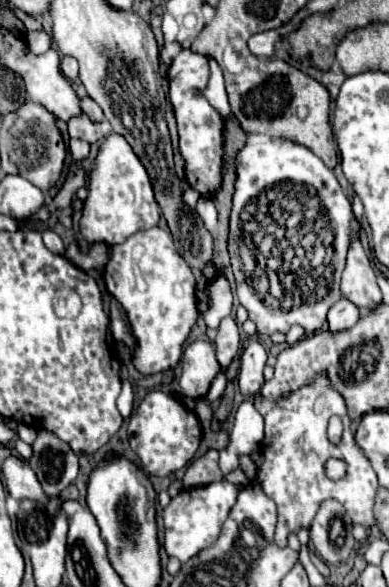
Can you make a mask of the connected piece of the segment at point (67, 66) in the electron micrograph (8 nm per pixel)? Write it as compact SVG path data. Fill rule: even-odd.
M64 56L60 68L62 68L62 72L64 72L66 78L70 78L70 80L78 78L78 62L72 56Z

